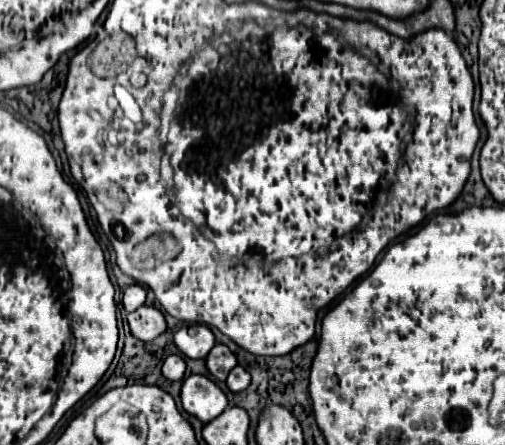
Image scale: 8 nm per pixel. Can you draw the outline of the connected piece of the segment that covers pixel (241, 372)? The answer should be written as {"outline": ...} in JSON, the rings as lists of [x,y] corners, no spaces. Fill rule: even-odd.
{"outline":[[[236,365],[236,367],[230,371],[228,379],[226,379],[226,387],[228,387],[232,393],[238,393],[238,391],[244,391],[248,385],[250,385],[250,375],[246,373],[244,367]]]}

